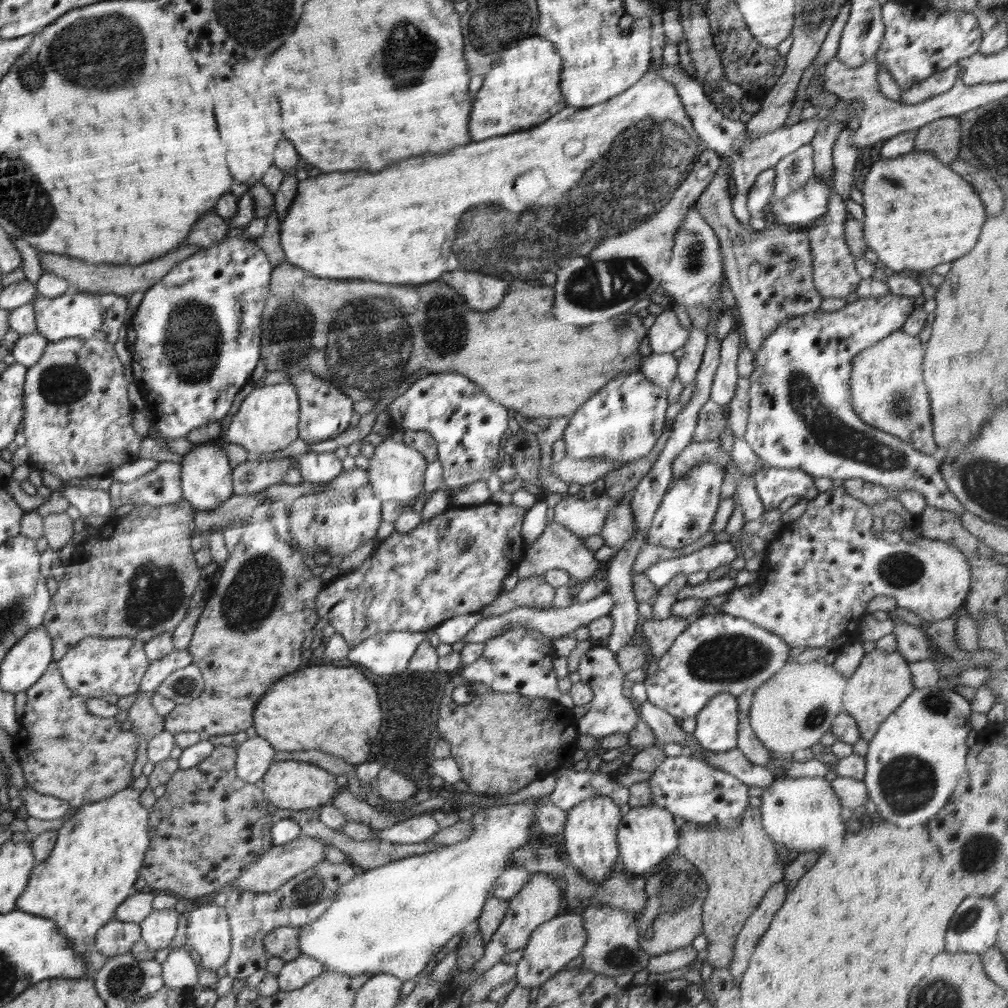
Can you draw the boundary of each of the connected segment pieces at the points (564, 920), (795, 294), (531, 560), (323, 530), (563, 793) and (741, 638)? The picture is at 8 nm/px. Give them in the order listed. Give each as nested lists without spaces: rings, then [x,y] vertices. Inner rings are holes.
[[[566,914],[565,916],[557,916],[544,922],[544,925],[538,926],[532,934],[522,958],[516,965],[516,979],[518,986],[522,988],[540,987],[544,982],[547,982],[562,969],[566,968],[566,964],[573,958],[576,958],[588,940],[588,933],[584,929],[584,919],[580,914]]]
[[[722,158],[714,178],[697,198],[697,210],[700,214],[703,214],[703,219],[712,227],[712,231],[716,233],[716,237],[720,241],[721,253],[723,254],[723,274],[732,294],[735,296],[738,314],[737,324],[740,327],[743,342],[756,355],[764,339],[768,338],[768,335],[772,334],[777,326],[782,326],[790,318],[819,310],[820,303],[824,298],[813,283],[811,243],[809,242],[808,229],[792,229],[781,225],[777,227],[768,226],[761,231],[744,229],[733,215],[733,199],[731,199],[728,191],[730,179],[730,163]]]
[[[554,520],[549,522],[534,542],[526,542],[525,553],[516,572],[518,580],[530,578],[530,576],[542,577],[548,570],[556,568],[566,570],[576,579],[577,583],[584,584],[592,578],[598,577],[606,571],[608,563],[598,562],[594,559],[595,552],[589,550],[582,541],[582,537],[574,534],[569,528]]]
[[[369,486],[352,494],[337,493],[332,497],[308,494],[296,498],[287,516],[293,546],[301,546],[312,555],[320,548],[331,556],[340,554],[343,558],[360,548],[364,541],[372,540],[382,522],[381,501],[376,499]]]
[[[562,767],[564,773],[556,779],[554,790],[548,800],[562,810],[569,811],[582,801],[594,797],[610,797],[619,806],[629,801],[629,789],[620,787],[616,771],[600,773],[596,771],[575,771],[572,767]]]
[[[712,610],[705,611],[697,621],[689,624],[686,630],[676,637],[672,646],[658,659],[658,672],[643,682],[647,699],[677,720],[695,718],[706,703],[717,694],[730,693],[738,697],[745,690],[754,692],[790,661],[790,649],[782,638],[745,618],[728,613],[718,615]]]

